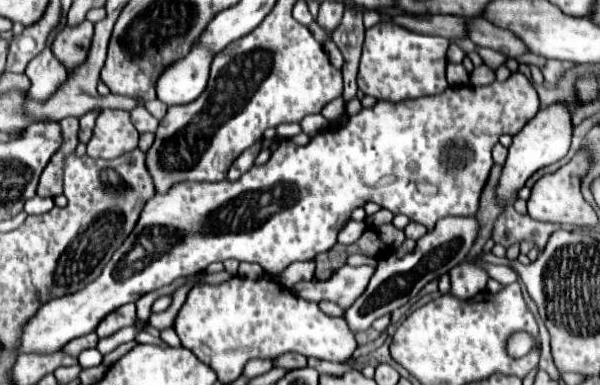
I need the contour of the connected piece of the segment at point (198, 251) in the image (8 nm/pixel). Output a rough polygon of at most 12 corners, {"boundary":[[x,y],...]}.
{"boundary":[[520,71],[378,101],[238,181],[148,199],[102,275],[26,321],[56,353],[204,271],[334,247],[368,201],[478,213]]}

